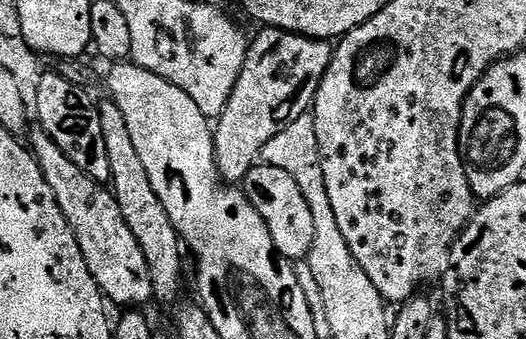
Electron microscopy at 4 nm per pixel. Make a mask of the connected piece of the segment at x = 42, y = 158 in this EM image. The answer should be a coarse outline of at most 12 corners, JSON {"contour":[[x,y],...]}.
{"contour":[[36,131],[30,149],[109,302],[153,300],[115,196]]}

